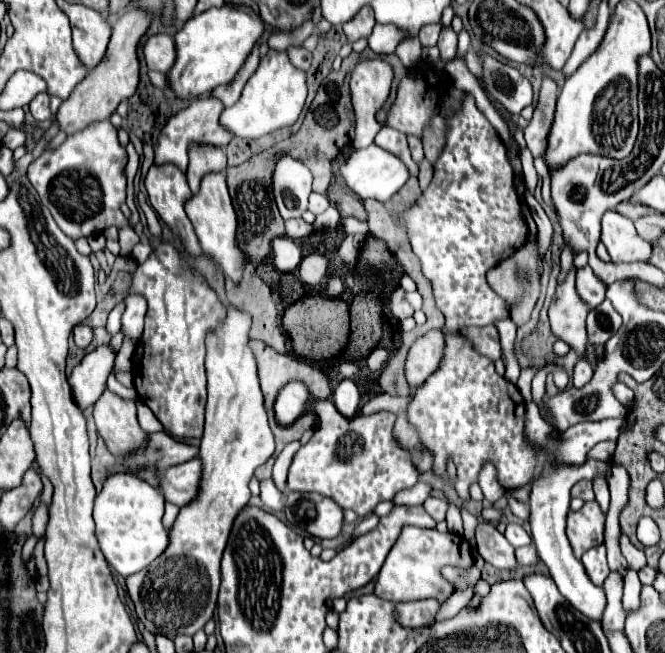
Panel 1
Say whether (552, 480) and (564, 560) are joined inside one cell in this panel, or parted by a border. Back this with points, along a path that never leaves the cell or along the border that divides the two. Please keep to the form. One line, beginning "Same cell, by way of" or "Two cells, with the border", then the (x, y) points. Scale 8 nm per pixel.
Same cell, by way of (560, 504), (562, 547)

